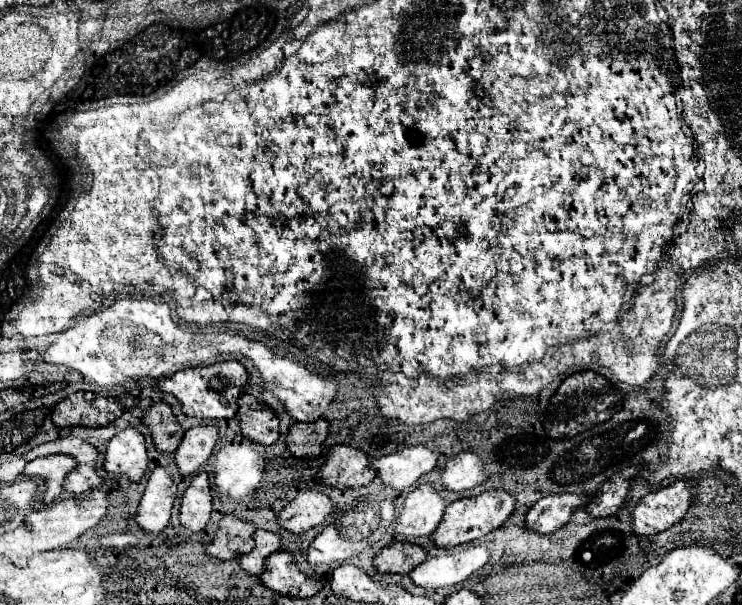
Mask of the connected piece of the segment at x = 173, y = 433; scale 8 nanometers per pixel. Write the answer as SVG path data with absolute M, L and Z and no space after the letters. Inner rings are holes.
M156 402L142 414L142 422L150 428L150 436L154 442L154 448L160 452L176 450L178 444L182 442L184 430L178 424L170 404L166 402Z

